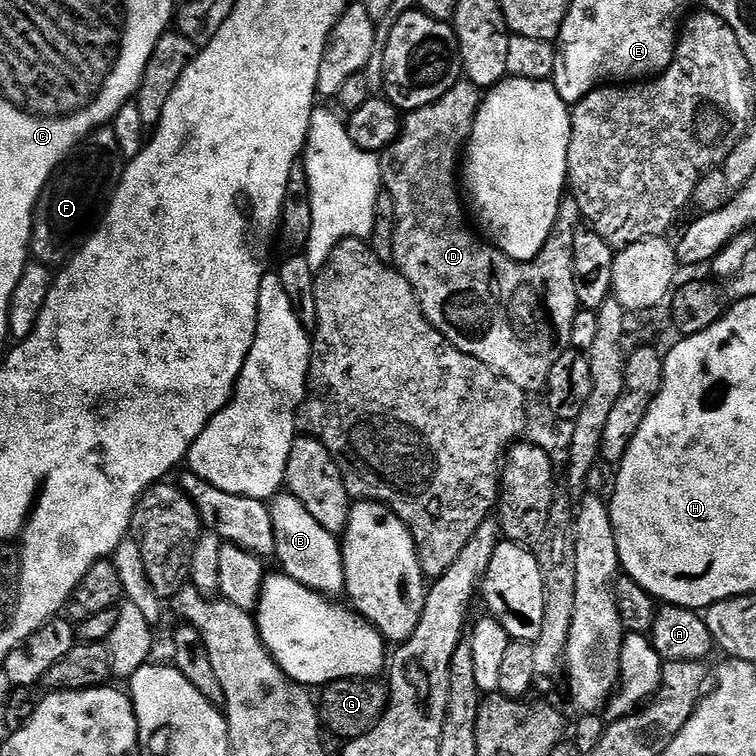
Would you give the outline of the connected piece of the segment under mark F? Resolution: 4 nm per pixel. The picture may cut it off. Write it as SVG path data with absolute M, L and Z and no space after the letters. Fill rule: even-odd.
M110 126L95 128L68 153L63 164L46 182L36 202L30 245L30 256L35 263L56 270L80 251L81 241L103 221L125 167L124 155L118 150L118 138Z

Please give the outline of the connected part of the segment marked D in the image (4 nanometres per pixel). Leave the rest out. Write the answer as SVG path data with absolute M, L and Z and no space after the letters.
M466 78L460 79L453 88L446 90L446 94L442 94L442 98L438 98L438 102L430 102L430 106L422 106L418 110L407 113L403 117L400 125L398 138L389 148L385 148L380 156L380 179L382 181L382 188L387 195L391 196L396 207L396 229L394 230L394 254L392 255L392 260L394 261L396 271L404 275L406 282L410 282L410 286L420 303L420 309L424 311L425 318L459 352L462 354L470 354L470 358L478 358L478 362L490 366L498 375L504 376L510 382L514 382L514 386L521 388L525 394L532 394L532 392L538 391L539 388L541 391L547 385L548 379L550 378L550 370L554 370L554 362L558 362L558 358L562 358L562 354L572 348L570 329L574 327L574 314L580 308L578 294L574 294L574 234L582 227L580 203L576 201L575 195L565 195L564 201L560 204L560 209L558 210L558 218L554 222L554 230L550 234L546 246L542 246L542 250L532 260L508 259L499 248L493 246L491 243L485 242L475 231L472 233L464 225L464 212L460 209L462 192L458 187L458 161L461 159L470 134L472 133L472 127L480 109L481 99L481 89L474 87Z

